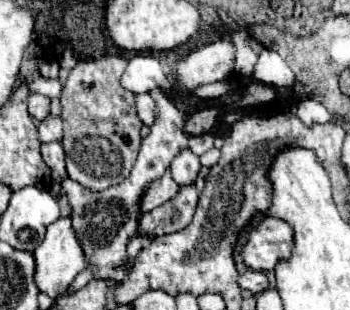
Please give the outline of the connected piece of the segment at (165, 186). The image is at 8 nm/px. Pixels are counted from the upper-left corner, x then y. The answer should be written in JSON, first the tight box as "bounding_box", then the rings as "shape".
{"bounding_box":[139,170,179,216],"shape":[[[167,170],[159,180],[149,182],[145,192],[141,194],[141,198],[139,198],[139,212],[141,212],[141,216],[145,212],[151,212],[153,208],[165,204],[167,200],[177,196],[177,192],[179,192],[179,184],[171,178],[171,172]]]}

